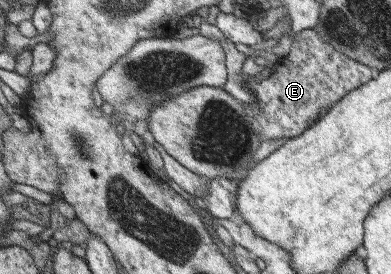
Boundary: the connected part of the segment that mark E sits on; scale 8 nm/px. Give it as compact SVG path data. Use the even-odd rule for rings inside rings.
M202 19L197 31L199 35L221 43L223 53L227 57L227 81L220 88L223 91L231 91L231 95L235 95L235 99L239 99L238 101L244 105L251 105L251 110L247 111L255 120L255 128L261 128L265 140L292 138L303 133L303 130L318 118L321 109L328 108L345 94L351 93L351 90L371 81L374 77L373 69L366 64L349 59L342 52L335 51L317 31L305 28L292 34L289 52L280 57L273 73L266 80L255 83L241 70L246 56L237 51L234 43L215 25Z

